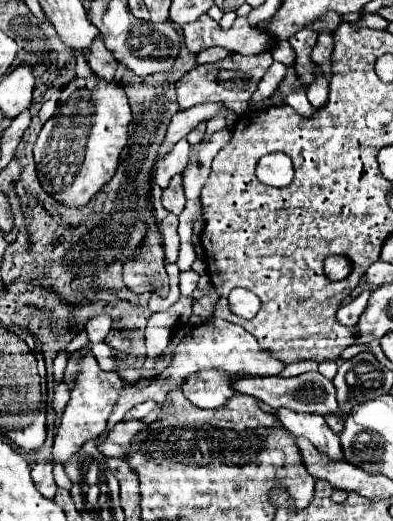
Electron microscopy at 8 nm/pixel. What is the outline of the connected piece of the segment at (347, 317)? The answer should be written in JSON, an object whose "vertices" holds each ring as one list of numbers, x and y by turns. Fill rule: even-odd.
{"vertices":[[362,291,362,293,360,293,352,303,348,303,348,305,344,305,344,307,338,309,338,321,340,321,342,325,356,325,356,323,358,323,362,311,366,309,368,297,370,297,368,291],[362,293,366,293,366,295,362,295]]}

